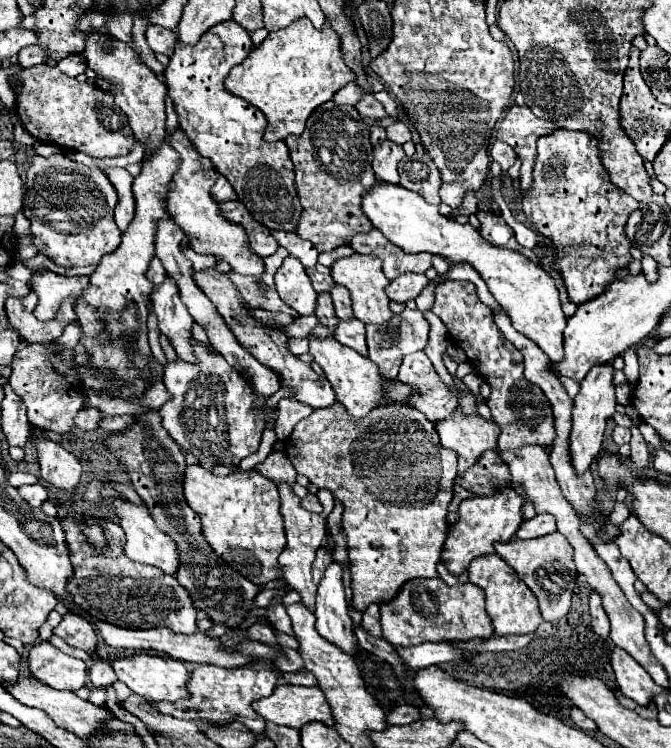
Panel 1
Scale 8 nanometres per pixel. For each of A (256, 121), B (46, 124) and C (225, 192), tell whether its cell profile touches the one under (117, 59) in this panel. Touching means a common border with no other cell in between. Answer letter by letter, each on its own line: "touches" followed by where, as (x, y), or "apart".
A: touches (166, 85)
B: touches (125, 115)
C: apart

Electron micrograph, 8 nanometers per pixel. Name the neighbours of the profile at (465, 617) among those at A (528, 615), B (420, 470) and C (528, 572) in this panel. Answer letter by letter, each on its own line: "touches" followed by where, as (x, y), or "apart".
A: touches (484, 602)
B: touches (405, 582)
C: apart

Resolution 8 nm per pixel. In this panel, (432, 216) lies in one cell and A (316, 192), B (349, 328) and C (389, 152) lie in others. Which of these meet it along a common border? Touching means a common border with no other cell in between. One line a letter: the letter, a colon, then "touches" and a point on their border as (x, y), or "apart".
A: touches (362, 209)
B: apart
C: touches (387, 183)

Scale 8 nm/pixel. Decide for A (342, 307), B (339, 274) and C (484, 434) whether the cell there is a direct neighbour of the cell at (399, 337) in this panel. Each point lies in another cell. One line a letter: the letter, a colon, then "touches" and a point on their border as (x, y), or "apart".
A: apart
B: touches (382, 324)
C: apart

